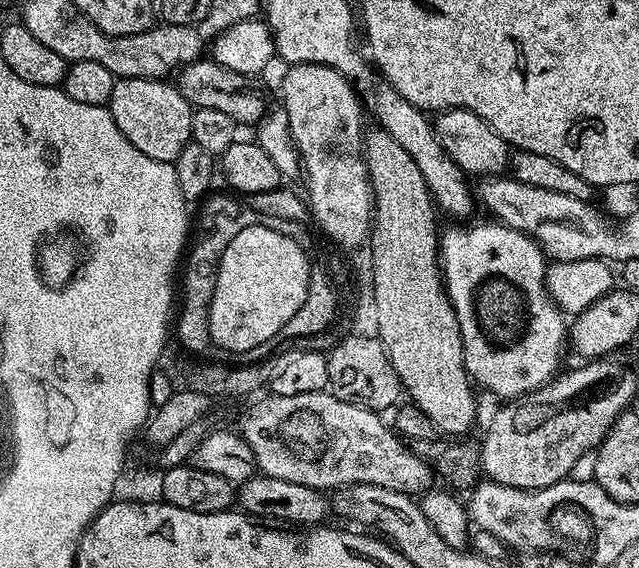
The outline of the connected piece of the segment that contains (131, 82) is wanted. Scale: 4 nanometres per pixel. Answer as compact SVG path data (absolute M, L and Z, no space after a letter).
M118 79L111 90L107 107L115 118L115 126L123 130L123 138L127 138L135 150L147 154L147 158L155 162L173 164L193 139L192 118L195 109L184 100L178 87L164 79Z

